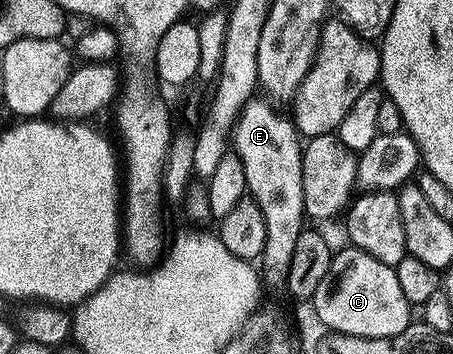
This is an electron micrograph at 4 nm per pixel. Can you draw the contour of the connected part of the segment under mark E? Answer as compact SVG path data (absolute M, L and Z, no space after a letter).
M252 98L241 109L230 135L234 155L245 170L250 199L261 206L265 214L265 250L261 257L261 276L271 284L282 285L287 278L289 261L297 238L305 230L301 158L303 144L294 119L282 116L270 99Z

